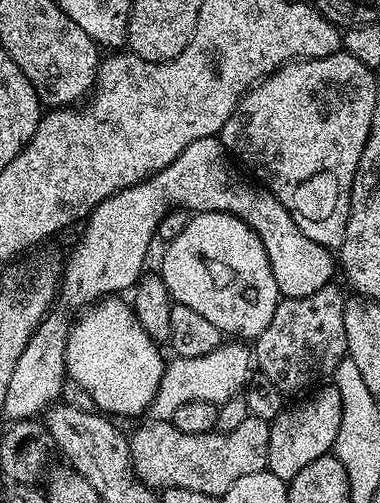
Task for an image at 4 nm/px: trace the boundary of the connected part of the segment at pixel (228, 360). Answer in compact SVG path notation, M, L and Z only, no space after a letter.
M244 341L221 342L220 347L206 353L206 357L173 358L164 368L158 393L154 393L150 408L151 418L156 421L171 420L173 413L178 410L178 405L186 405L186 401L224 404L243 392L253 371L254 355L249 344Z

